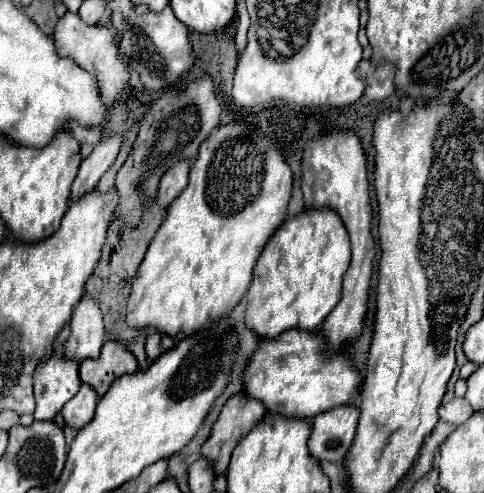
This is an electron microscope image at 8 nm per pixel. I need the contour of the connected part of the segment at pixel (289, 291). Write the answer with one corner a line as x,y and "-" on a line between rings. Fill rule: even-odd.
310,208
286,220
268,240
246,292
246,326
262,338
296,328
314,332
334,310
342,292
342,276
350,262
348,232
330,208

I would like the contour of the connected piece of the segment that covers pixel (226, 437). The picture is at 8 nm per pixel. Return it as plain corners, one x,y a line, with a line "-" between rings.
244,394
228,398
208,440
202,446
202,456
212,462
218,476
226,472
232,450
262,420
264,412
266,410
262,410
260,400
248,398

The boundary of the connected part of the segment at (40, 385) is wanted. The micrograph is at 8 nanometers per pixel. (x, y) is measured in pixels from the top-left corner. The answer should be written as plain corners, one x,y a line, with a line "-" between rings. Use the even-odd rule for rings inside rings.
56,350
50,358
42,360
34,374
34,396
36,396
36,420
54,420
60,414
66,400
70,400
80,388
78,362
64,360
62,352

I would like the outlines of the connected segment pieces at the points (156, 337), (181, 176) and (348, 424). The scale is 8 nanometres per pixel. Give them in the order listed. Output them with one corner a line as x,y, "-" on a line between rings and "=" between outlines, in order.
150,332
146,338
146,354
152,362
164,352
168,352
172,346
174,346
174,340
162,332
=
182,160
162,176
160,190
158,190
158,206
160,208
168,208
168,204
186,188
188,172
190,172
190,160
=
336,406
316,416
308,440
310,454
322,462
342,462
358,428
360,410
356,406

